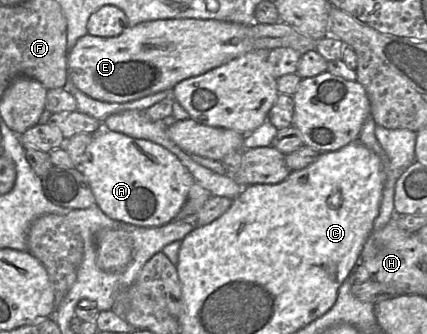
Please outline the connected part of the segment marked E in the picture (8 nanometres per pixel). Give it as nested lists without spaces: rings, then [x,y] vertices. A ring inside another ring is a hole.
[[[164,19],[128,26],[119,36],[86,34],[68,51],[68,79],[86,95],[104,102],[123,103],[163,90],[172,90],[180,81],[198,76],[254,50],[248,27],[217,20]]]

